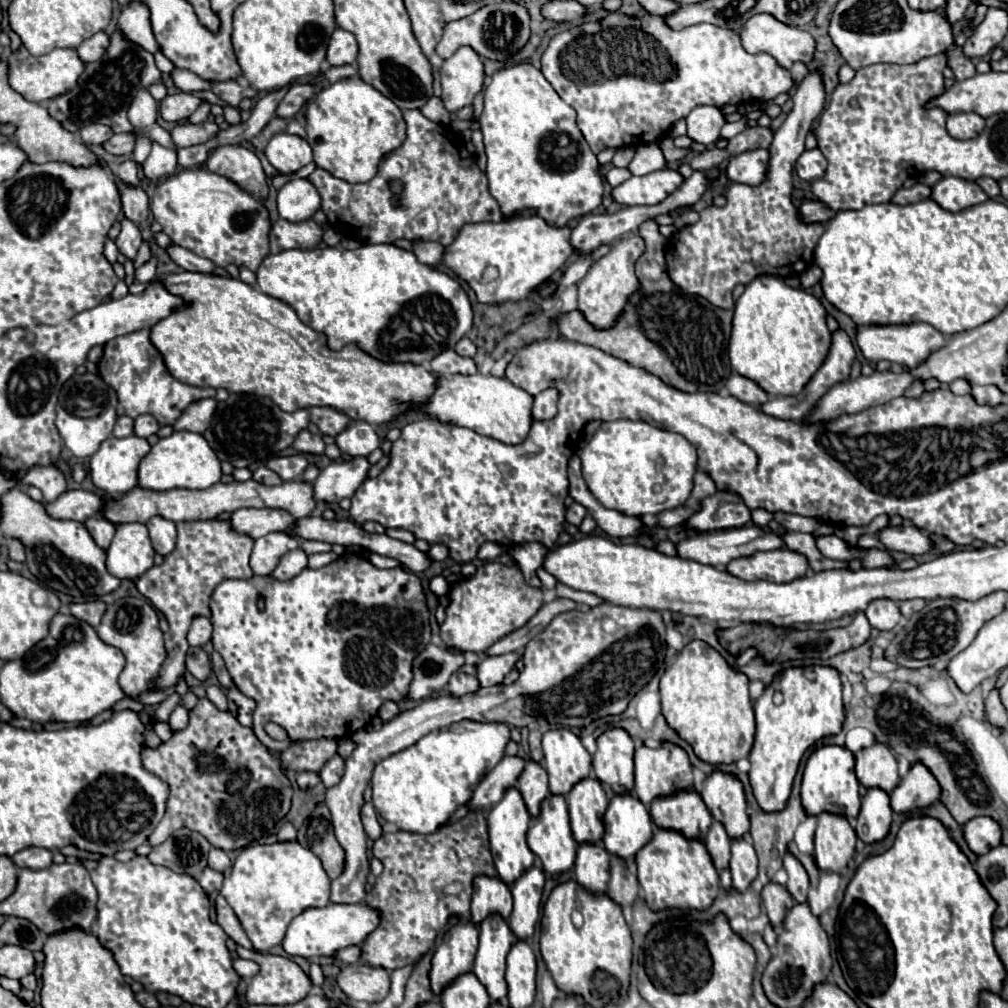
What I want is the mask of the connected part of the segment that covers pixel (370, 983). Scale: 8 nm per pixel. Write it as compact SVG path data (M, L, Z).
M367 964L345 966L337 976L339 988L349 1000L381 1002L389 994L389 972L385 968L371 968Z

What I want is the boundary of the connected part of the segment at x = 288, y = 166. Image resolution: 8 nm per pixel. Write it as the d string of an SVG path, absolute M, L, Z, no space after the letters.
M277 134L265 148L269 164L281 174L293 174L313 160L313 150L307 140L293 134Z

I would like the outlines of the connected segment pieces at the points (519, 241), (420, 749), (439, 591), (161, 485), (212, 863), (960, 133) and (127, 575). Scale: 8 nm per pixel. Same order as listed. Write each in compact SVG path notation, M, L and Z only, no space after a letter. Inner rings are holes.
M515 216L509 222L465 224L455 240L445 246L441 262L465 280L481 304L525 300L539 284L563 268L573 254L569 228L553 228L537 216ZM487 272L487 280L481 280Z
M461 720L433 730L413 746L381 760L371 776L375 810L399 830L415 834L437 832L463 806L479 780L503 758L509 742L509 724Z
M437 575L433 577L429 585L431 591L436 594L438 597L446 595L450 589L448 582L445 577L442 575Z
M173 432L151 446L149 454L137 466L137 486L145 490L171 490L171 488L195 488L203 490L221 480L221 466L201 434L195 432Z
M211 848L211 852L209 852L209 868L217 870L217 872L227 872L231 868L231 860L229 860L227 852L223 852L219 848Z
M959 112L959 114L951 114L947 120L947 130L953 138L959 140L967 140L967 138L975 138L981 134L981 130L985 128L985 120L975 114L975 112Z
M141 522L117 524L117 532L107 548L107 570L121 580L137 580L153 566L153 546L147 526Z

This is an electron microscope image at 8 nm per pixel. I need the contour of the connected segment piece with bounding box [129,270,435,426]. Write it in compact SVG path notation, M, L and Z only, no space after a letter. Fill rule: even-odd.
M175 272L153 278L151 282L135 282L129 286L131 294L141 294L149 284L161 280L163 286L185 302L185 308L173 310L167 318L159 320L151 330L149 338L163 356L165 368L173 378L189 386L213 386L225 388L227 392L243 392L267 396L281 410L295 412L311 406L331 406L353 420L365 420L373 426L387 424L395 416L403 414L411 406L423 402L435 390L435 376L423 366L415 364L387 364L371 358L355 344L333 352L325 344L325 336L305 326L295 310L277 298L271 298L253 286L235 280L231 276L215 276L203 272Z

